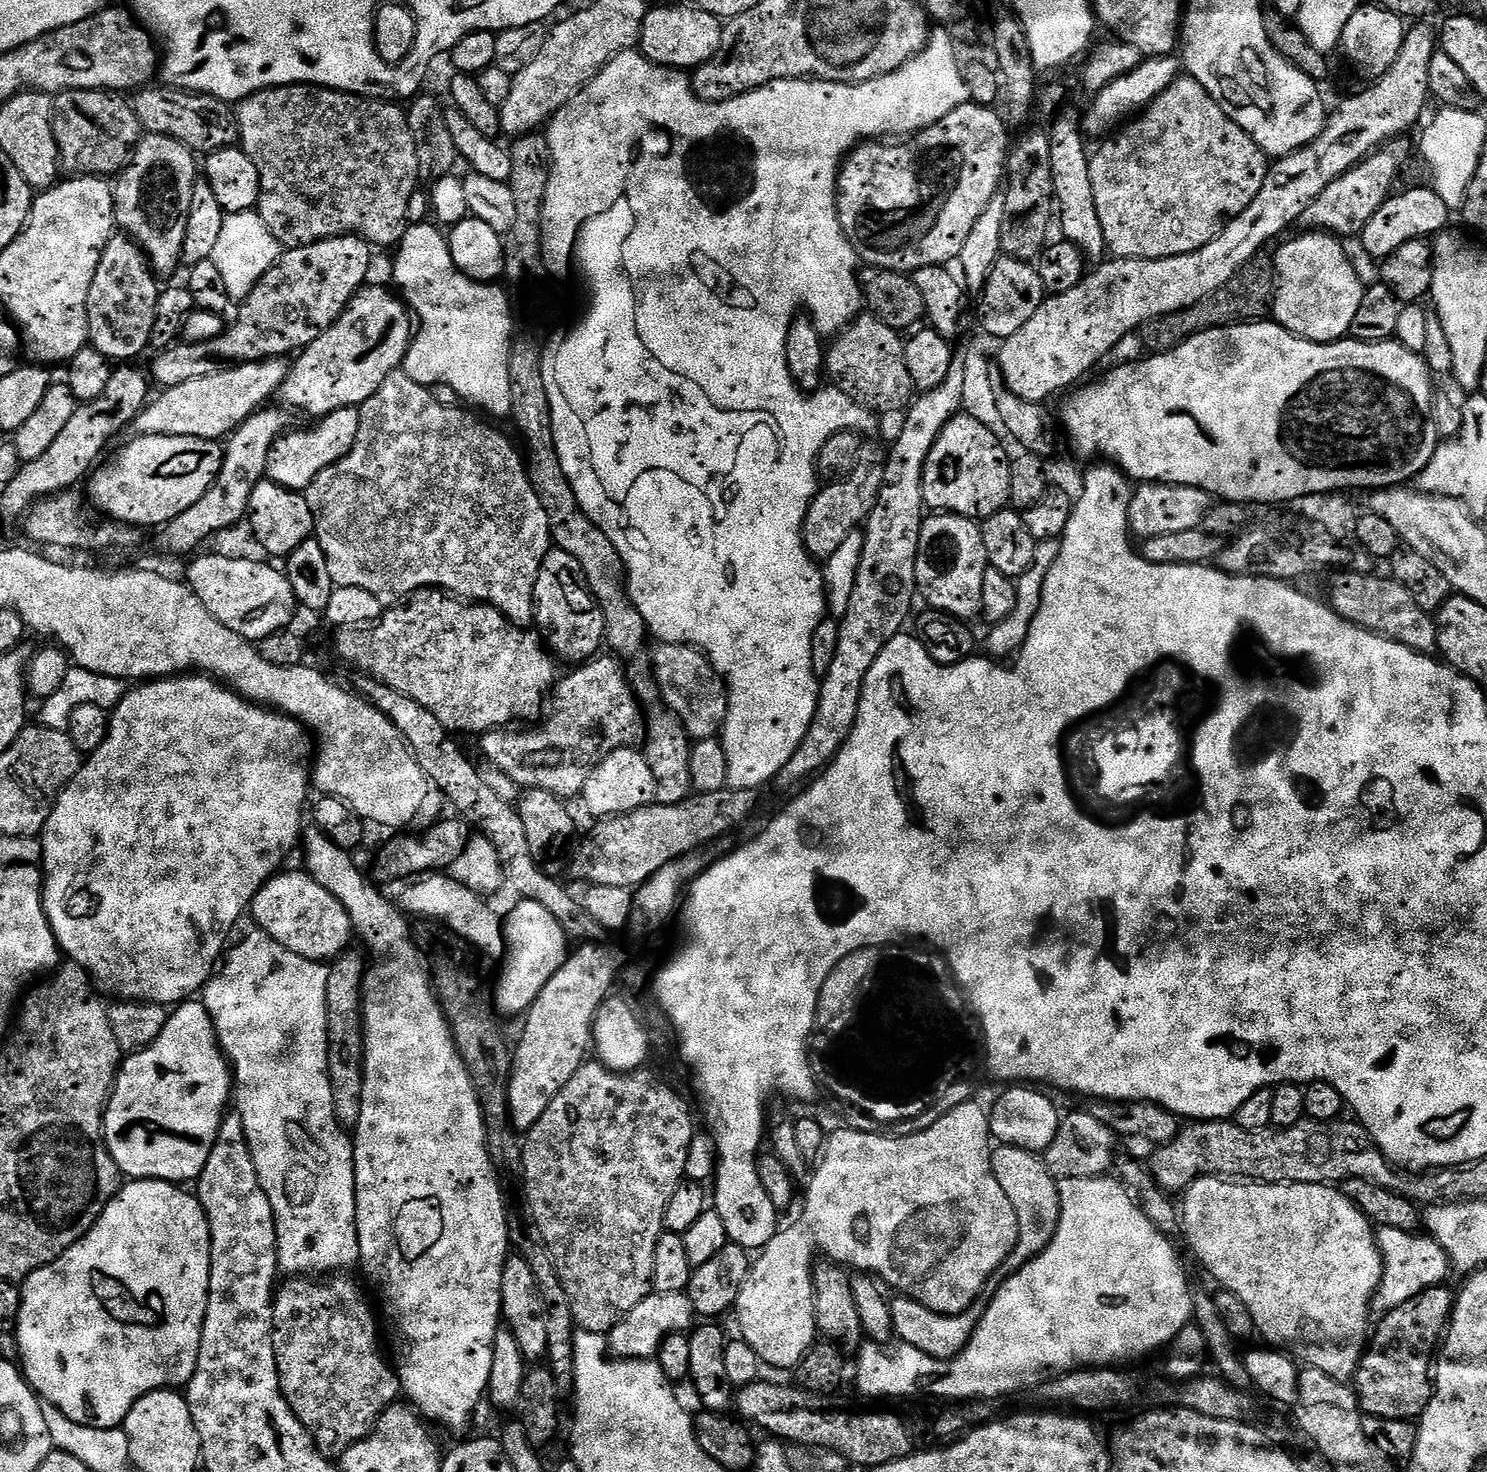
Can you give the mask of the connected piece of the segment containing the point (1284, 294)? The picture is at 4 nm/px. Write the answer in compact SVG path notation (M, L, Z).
M1304 230L1293 240L1285 239L1277 252L1275 323L1302 340L1331 344L1351 333L1354 314L1362 303L1365 281L1360 281L1348 252L1337 237L1323 230Z

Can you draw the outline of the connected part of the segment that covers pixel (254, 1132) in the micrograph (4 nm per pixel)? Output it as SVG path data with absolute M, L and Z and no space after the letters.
M252 930L231 952L232 949L223 957L218 974L204 985L202 1003L214 1022L220 1047L228 1057L234 1077L234 1108L240 1113L246 1130L254 1170L258 1170L262 1190L266 1190L266 1198L270 1198L274 1210L280 1272L292 1278L343 1273L351 1264L359 1265L360 1243L356 1229L353 1141L336 1116L328 1073L326 978L329 965L302 958L259 930Z

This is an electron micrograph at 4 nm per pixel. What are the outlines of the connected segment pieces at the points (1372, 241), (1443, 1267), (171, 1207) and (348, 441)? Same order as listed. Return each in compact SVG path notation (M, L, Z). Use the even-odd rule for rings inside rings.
M1431 186L1408 188L1405 192L1399 192L1388 197L1378 214L1366 222L1366 230L1362 230L1358 237L1358 243L1364 247L1365 254L1373 256L1376 262L1387 260L1390 254L1394 254L1394 250L1398 250L1398 246L1406 246L1406 242L1435 237L1449 227L1450 209Z
M1380 1228L1376 1233L1376 1245L1384 1259L1382 1282L1372 1299L1372 1311L1383 1314L1402 1306L1402 1302L1410 1302L1414 1294L1422 1294L1422 1290L1443 1285L1450 1276L1450 1265L1446 1250L1427 1234L1417 1234L1406 1230Z
M132 1180L125 1183L121 1187L120 1192L106 1206L104 1213L98 1218L98 1222L89 1230L85 1236L74 1246L70 1246L70 1250L66 1250L53 1264L42 1266L38 1270L34 1270L34 1274L30 1274L28 1279L23 1281L20 1293L22 1294L22 1310L20 1317L16 1323L15 1338L18 1345L18 1360L22 1365L22 1371L25 1380L32 1386L32 1391L37 1396L43 1398L47 1403L52 1404L58 1410L62 1410L62 1414L66 1414L66 1418L70 1418L74 1422L78 1422L82 1426L94 1426L95 1428L118 1428L123 1425L124 1419L130 1414L130 1410L134 1405L142 1399L147 1392L159 1392L164 1389L176 1390L181 1386L187 1385L189 1378L194 1374L196 1363L198 1362L198 1350L202 1342L202 1326L206 1318L206 1306L208 1305L208 1291L210 1290L210 1270L212 1269L212 1235L210 1234L210 1226L208 1225L208 1216L204 1212L204 1208L200 1205L199 1199L191 1191L183 1192L183 1187L177 1186L175 1183L166 1180Z
M343 408L337 412L323 417L317 428L308 428L305 432L289 430L274 442L274 446L268 455L267 479L272 480L278 486L286 486L291 492L303 493L330 466L334 466L354 446L358 438L358 426L360 425L359 408Z

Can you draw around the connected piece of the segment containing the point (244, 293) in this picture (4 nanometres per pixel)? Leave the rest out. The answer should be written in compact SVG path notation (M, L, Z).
M253 210L225 215L222 235L218 238L218 246L214 246L211 259L226 282L226 290L230 290L230 298L234 302L243 302L281 255L280 241L274 238L266 222L262 222L259 211Z

